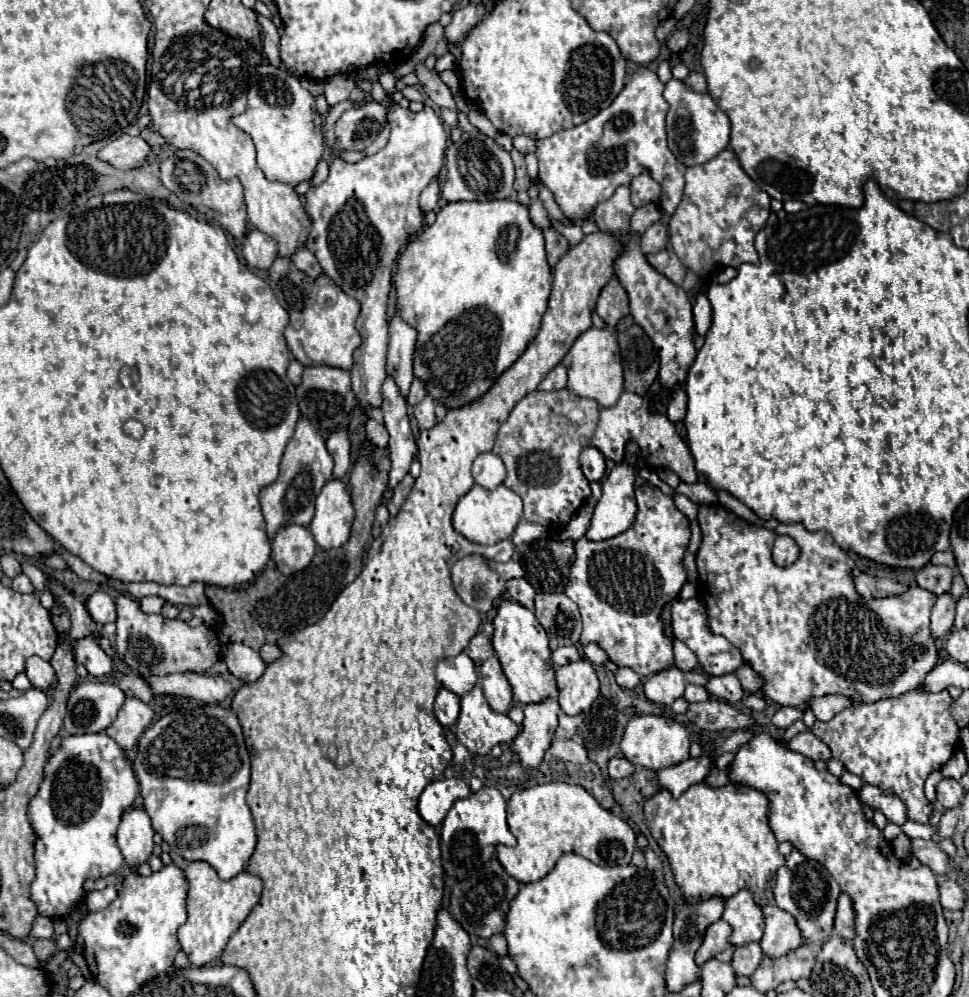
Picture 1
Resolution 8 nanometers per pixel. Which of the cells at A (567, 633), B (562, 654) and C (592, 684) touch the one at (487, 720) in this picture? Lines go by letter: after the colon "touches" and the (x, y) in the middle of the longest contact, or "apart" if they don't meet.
A: apart
B: apart
C: apart

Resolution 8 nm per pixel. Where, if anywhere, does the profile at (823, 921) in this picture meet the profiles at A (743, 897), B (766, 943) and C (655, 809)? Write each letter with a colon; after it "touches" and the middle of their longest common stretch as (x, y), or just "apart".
A: apart
B: touches (793, 919)
C: touches (775, 878)

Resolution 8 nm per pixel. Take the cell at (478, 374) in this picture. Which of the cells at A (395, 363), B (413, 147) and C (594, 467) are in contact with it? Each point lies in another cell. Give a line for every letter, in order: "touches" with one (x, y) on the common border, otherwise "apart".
A: touches (415, 340)
B: touches (391, 277)
C: apart

